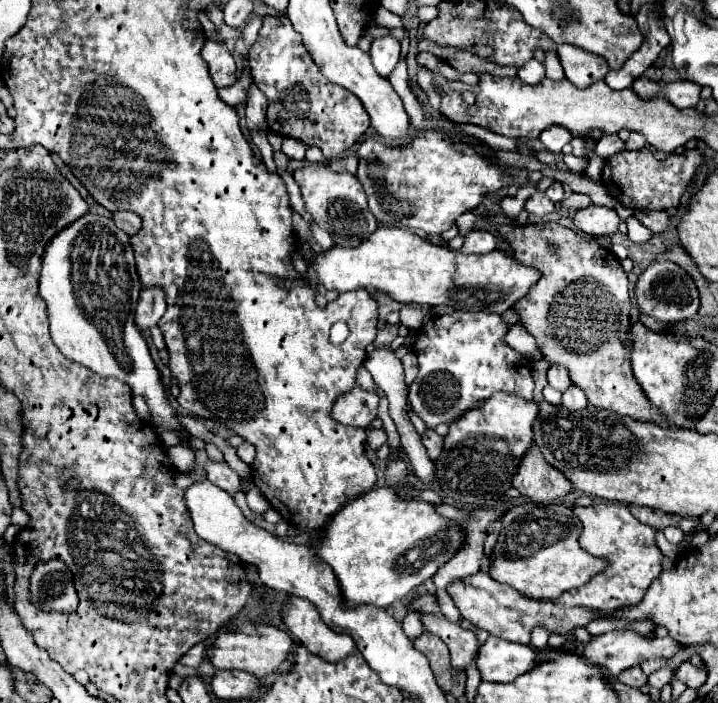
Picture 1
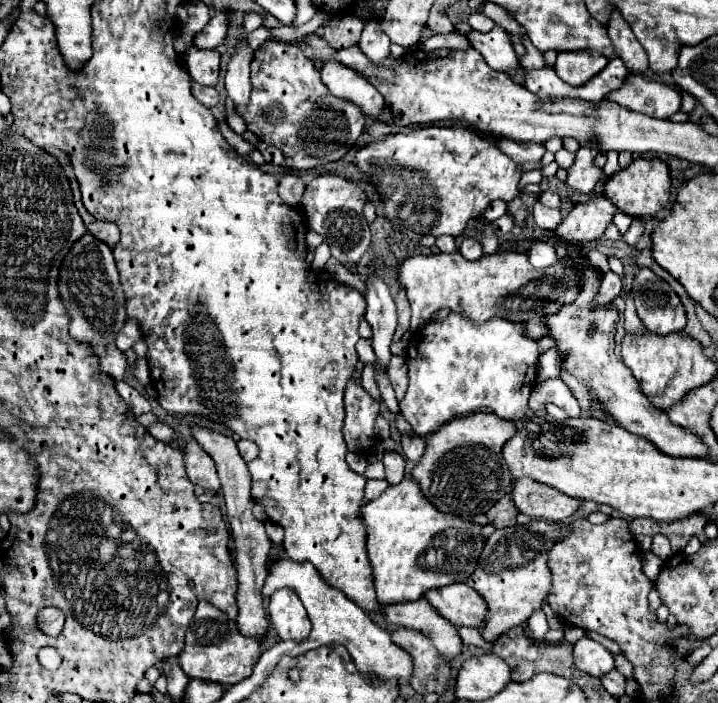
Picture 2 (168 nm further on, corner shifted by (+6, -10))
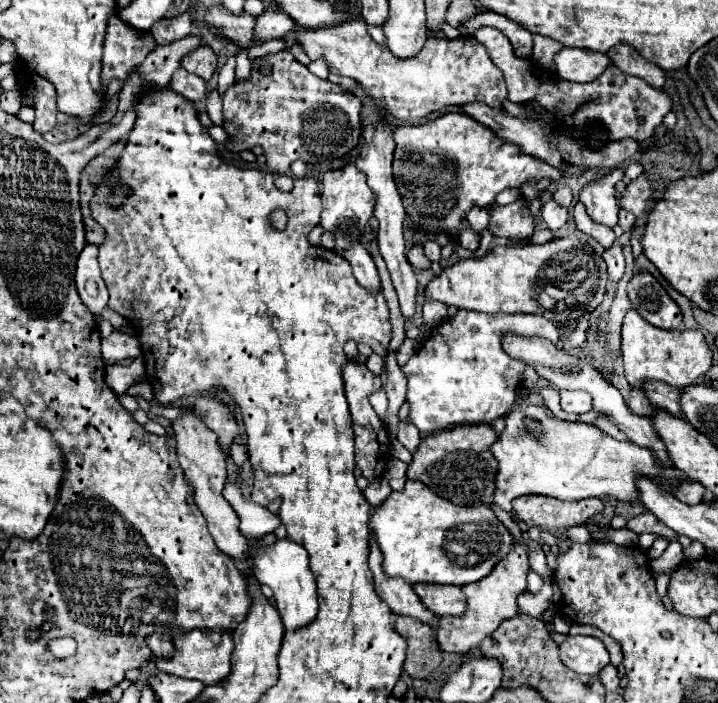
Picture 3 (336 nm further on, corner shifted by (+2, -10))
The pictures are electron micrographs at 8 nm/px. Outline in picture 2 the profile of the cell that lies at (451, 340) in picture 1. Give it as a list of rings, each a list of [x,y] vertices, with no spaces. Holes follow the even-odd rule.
[[[451,312],[445,320],[431,320],[409,342],[407,366],[409,388],[399,402],[403,418],[411,424],[413,434],[427,436],[453,420],[455,416],[467,416],[473,412],[489,410],[505,420],[519,420],[525,416],[527,398],[537,380],[537,360],[541,356],[537,340],[525,336],[523,322],[509,322],[503,318],[487,320],[485,324],[473,324],[465,314]]]

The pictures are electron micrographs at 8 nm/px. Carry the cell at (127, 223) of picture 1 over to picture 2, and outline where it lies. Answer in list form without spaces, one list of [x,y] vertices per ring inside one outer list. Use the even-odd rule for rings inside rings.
[[[91,222],[87,226],[87,232],[97,236],[97,240],[103,240],[109,246],[115,246],[119,240],[119,228],[113,222]]]

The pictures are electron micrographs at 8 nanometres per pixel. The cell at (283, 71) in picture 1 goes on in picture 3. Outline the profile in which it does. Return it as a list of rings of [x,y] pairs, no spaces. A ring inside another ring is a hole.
[[[283,50],[277,56],[269,54],[263,58],[255,58],[251,78],[245,84],[235,84],[233,88],[225,92],[223,116],[225,116],[225,130],[231,136],[229,150],[233,152],[241,150],[241,136],[249,136],[253,140],[253,146],[257,144],[263,146],[269,170],[279,172],[279,174],[287,174],[295,160],[303,160],[307,164],[309,162],[319,164],[325,160],[341,158],[357,146],[359,136],[361,136],[361,100],[353,92],[347,92],[339,86],[335,90],[335,84],[311,74],[307,66],[299,64],[289,54],[289,50]],[[265,64],[271,66],[271,74],[261,74],[259,68]]]

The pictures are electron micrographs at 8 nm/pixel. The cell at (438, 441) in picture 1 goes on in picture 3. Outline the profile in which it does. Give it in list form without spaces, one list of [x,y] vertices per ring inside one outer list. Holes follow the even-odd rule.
[[[399,422],[399,434],[397,440],[413,454],[421,442],[421,434],[417,432],[417,428],[413,428],[413,424],[409,422]]]

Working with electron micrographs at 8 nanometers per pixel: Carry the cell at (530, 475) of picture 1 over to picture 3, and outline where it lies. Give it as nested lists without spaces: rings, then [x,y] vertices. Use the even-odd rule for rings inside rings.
[[[519,496],[513,500],[513,512],[527,526],[543,526],[547,530],[563,530],[587,522],[603,510],[601,500],[577,500],[573,504],[549,496]]]

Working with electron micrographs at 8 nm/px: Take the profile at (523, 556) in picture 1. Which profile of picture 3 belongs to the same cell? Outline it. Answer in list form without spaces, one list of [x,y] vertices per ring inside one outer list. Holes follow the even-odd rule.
[[[523,540],[523,542],[513,542],[513,548],[509,554],[499,560],[499,564],[491,570],[489,576],[463,586],[463,592],[467,596],[467,610],[463,616],[443,616],[439,618],[439,628],[437,632],[437,642],[441,650],[445,652],[459,652],[467,654],[469,650],[477,648],[481,640],[491,636],[503,620],[509,620],[519,614],[517,610],[517,598],[525,592],[527,588],[527,574],[531,570],[529,566],[529,554],[537,548],[533,540]]]

